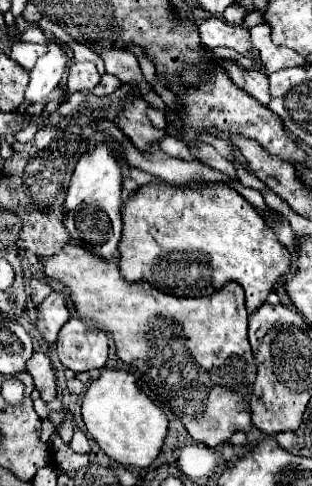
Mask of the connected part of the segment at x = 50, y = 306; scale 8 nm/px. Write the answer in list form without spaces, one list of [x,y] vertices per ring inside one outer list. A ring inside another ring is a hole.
[[[50,293],[44,303],[38,307],[38,331],[40,335],[48,341],[54,343],[58,337],[58,331],[62,329],[62,325],[70,319],[66,301],[62,297],[62,293]]]

